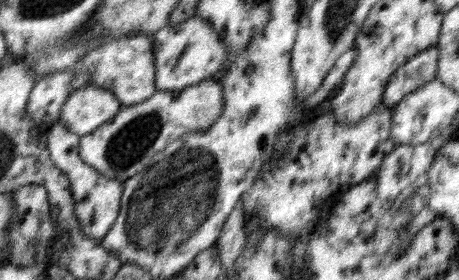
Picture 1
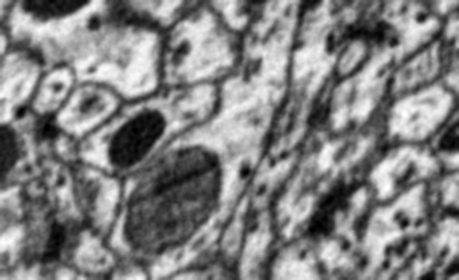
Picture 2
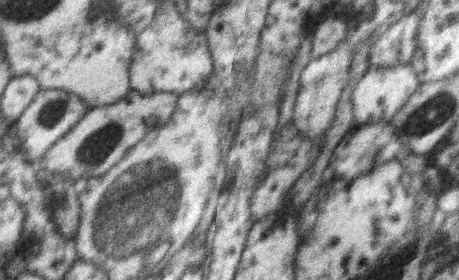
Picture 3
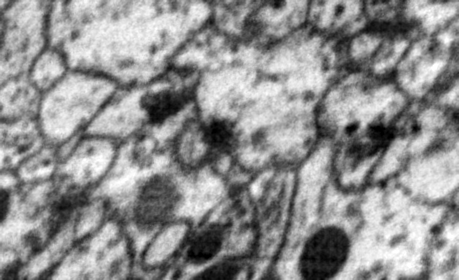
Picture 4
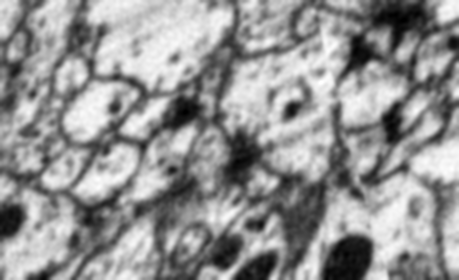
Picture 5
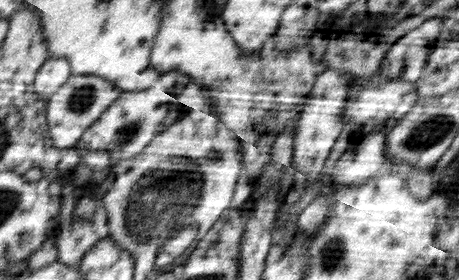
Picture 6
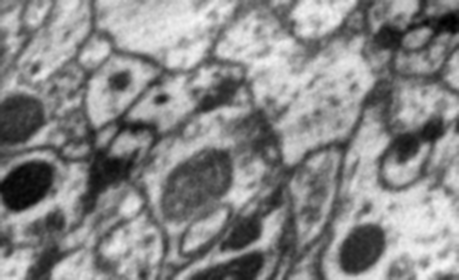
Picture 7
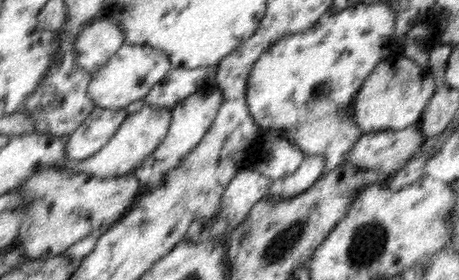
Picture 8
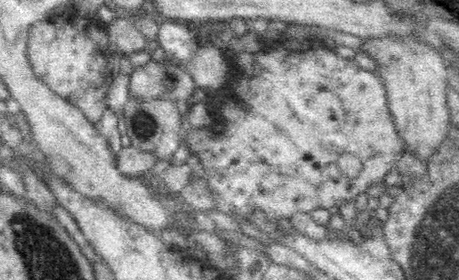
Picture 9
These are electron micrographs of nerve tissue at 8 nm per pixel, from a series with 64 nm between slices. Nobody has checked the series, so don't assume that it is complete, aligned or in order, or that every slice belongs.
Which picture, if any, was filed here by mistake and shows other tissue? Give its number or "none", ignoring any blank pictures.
9

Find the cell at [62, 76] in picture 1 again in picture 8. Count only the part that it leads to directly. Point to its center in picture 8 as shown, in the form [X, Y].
[103, 38]

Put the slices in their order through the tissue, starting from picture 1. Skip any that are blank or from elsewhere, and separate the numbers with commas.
1, 2, 3, 6, 7, 4, 5, 8

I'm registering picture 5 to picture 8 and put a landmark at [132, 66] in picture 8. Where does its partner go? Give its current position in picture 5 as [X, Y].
[106, 92]

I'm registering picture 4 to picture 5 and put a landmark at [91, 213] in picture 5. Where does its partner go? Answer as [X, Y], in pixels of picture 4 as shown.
[68, 203]

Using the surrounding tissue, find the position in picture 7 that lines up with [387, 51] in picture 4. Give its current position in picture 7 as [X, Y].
[437, 49]

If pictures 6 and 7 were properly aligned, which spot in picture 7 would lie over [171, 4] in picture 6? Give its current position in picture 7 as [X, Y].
[230, 1]

